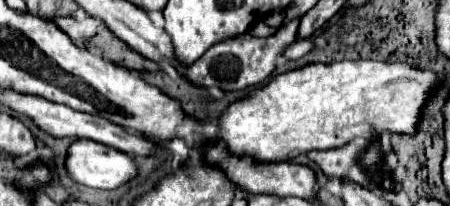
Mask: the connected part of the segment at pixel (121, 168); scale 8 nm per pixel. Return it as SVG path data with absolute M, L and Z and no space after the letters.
M84 138L70 144L66 166L68 166L68 174L74 182L92 186L92 188L102 188L102 190L116 190L138 176L138 164L134 162L132 156L128 156L116 148L110 148L106 144L100 144L94 140L84 140Z

